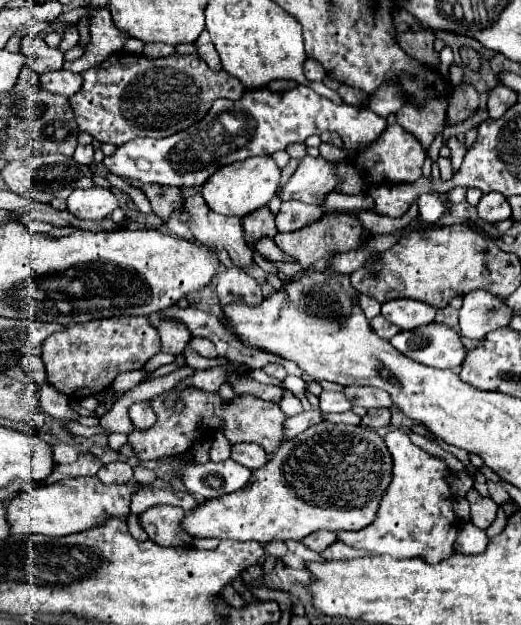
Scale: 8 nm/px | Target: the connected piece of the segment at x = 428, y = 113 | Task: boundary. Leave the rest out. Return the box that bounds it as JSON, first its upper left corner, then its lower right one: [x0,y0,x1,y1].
[397,100,447,179]

